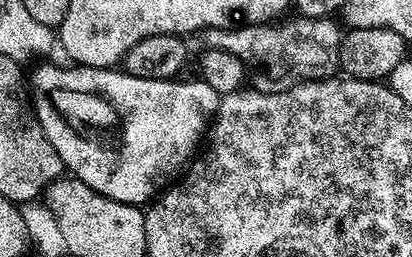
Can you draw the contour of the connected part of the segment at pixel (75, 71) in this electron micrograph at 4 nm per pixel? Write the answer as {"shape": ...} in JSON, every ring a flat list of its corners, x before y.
{"shape":[[50,63,39,64,42,66,34,73,32,104,48,143,56,147,56,155,60,155,63,166,73,176,100,195,120,203,142,207,159,196,191,164,218,110,219,93,201,79,190,83,136,79,114,67,90,69,79,65,57,69,46,64]]}

